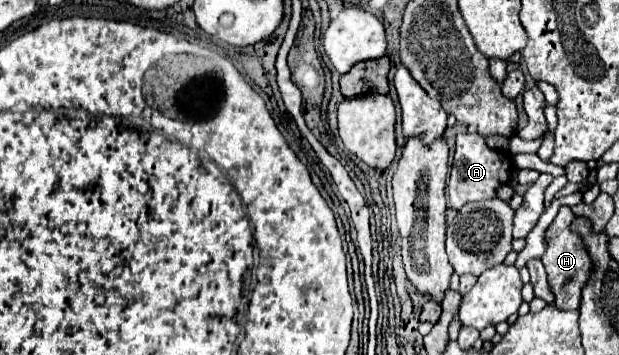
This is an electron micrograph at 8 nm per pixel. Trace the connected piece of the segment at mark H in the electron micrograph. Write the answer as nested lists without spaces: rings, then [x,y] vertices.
[[[562,206],[558,216],[546,230],[548,246],[542,256],[542,262],[544,262],[546,274],[548,274],[548,284],[554,294],[554,306],[560,310],[578,310],[580,298],[582,298],[582,288],[588,282],[590,270],[592,270],[592,260],[588,256],[588,250],[584,248],[580,236],[570,228],[572,220],[574,220],[572,210],[568,206]]]

